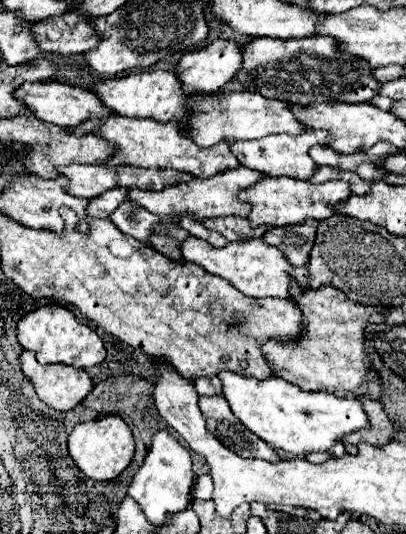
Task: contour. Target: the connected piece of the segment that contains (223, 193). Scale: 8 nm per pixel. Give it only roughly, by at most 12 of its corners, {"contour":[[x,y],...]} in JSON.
{"contour":[[248,167],[164,187],[126,189],[154,215],[244,217],[238,193],[262,175]]}

